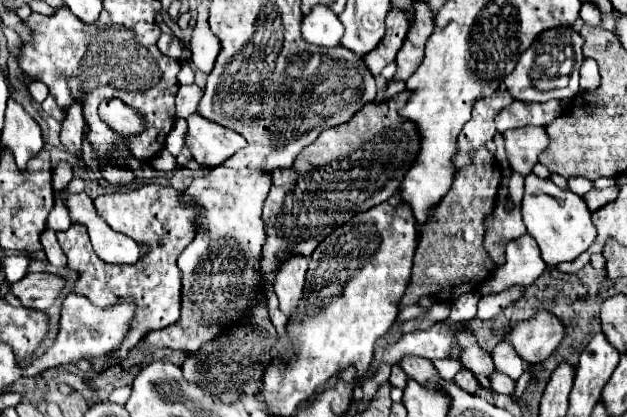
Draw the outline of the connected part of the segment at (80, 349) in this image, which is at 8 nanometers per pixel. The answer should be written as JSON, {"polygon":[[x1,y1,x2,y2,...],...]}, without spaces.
{"polygon":[[69,294,63,300,61,318,59,318,59,334,53,346,39,358,33,358,33,362,25,368,25,376,37,376,47,368,63,366,69,362,77,362,83,356,107,356,117,348,117,344,123,342,123,336,127,334,127,324,131,322,131,300,119,300,115,308,95,308,89,300,83,300,83,296]]}

